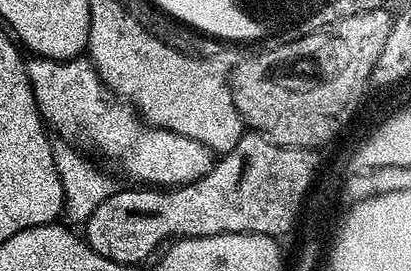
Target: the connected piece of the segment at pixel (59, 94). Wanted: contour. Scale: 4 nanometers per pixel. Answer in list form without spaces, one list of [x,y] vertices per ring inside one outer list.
[[[37,56],[32,60],[34,62],[30,61],[25,71],[33,89],[37,110],[41,113],[46,127],[54,131],[57,129],[65,137],[66,143],[76,144],[78,147],[90,146],[91,149],[98,150],[103,157],[118,162],[122,172],[137,181],[134,183],[156,184],[161,188],[180,188],[194,182],[196,178],[202,178],[215,165],[214,151],[206,148],[202,142],[196,142],[187,136],[179,136],[170,130],[160,130],[158,126],[150,126],[142,121],[136,110],[114,100],[88,57],[80,56],[57,61]]]

